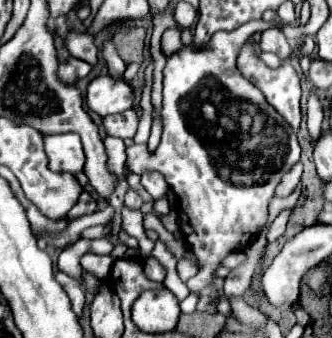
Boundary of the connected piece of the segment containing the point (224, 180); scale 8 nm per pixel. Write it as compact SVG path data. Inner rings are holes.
M251 20L237 30L231 32L217 32L207 48L193 48L187 46L181 52L167 58L167 66L163 70L163 134L157 150L150 154L147 144L133 144L127 148L127 166L135 174L157 170L165 176L167 184L173 188L177 202L179 202L179 226L181 234L195 252L201 262L201 270L195 278L187 282L191 292L199 292L215 280L213 272L217 270L219 262L235 248L247 246L255 234L267 222L267 208L275 194L275 186L279 184L281 176L291 170L291 166L299 160L301 146L297 142L295 130L283 120L283 116L265 100L263 92L255 88L235 64L235 56L247 38L257 32L265 30L265 20ZM223 90L229 92L229 98L241 100L233 112L223 114Z

